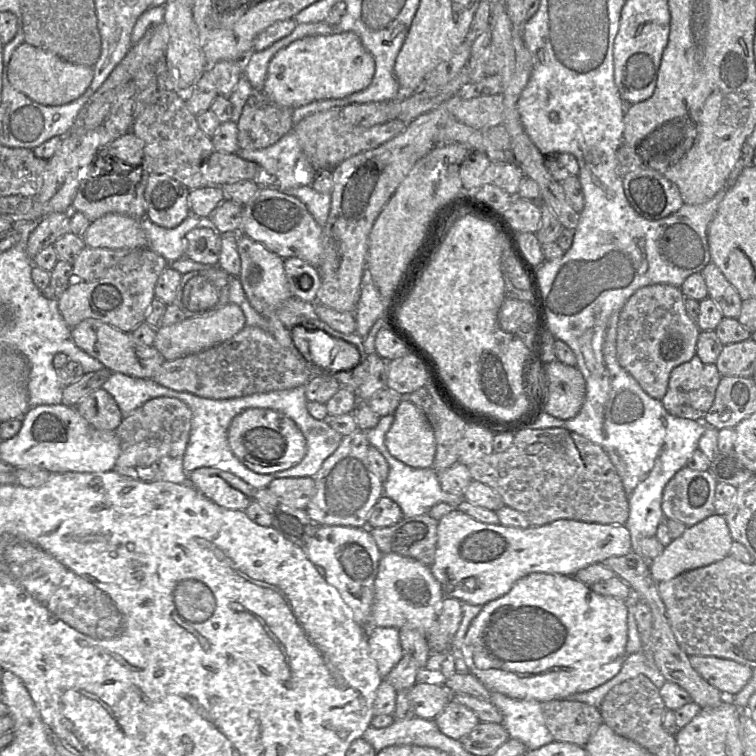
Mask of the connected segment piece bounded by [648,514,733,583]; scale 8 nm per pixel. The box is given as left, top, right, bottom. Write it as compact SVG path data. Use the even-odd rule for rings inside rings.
M711 515L694 526L687 527L681 537L674 539L664 551L649 563L652 578L660 583L678 575L707 566L729 555L733 539L725 517Z

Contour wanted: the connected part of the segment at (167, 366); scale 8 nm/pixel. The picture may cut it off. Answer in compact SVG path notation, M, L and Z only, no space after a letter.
M245 326L219 345L164 361L152 380L175 391L203 398L229 399L296 388L306 385L310 378L307 367L269 332L256 326Z

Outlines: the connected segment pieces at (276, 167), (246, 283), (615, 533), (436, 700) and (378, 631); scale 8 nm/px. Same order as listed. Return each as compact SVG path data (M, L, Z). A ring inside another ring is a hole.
M293 130L267 148L238 149L236 154L242 159L255 162L275 176L279 189L311 186L319 174L308 161Z
M243 233L238 234L237 249L241 259L241 271L238 278L245 295L251 306L260 315L267 317L281 302L292 296L284 271L284 259Z
M453 510L450 513L444 515L438 521L435 560L430 567L430 570L433 576L436 578L436 580L440 583L445 598L454 598L459 600L460 602L465 602L470 605L484 606L488 602L507 594L517 580L528 574L540 572L548 574L575 576L575 574L579 570L586 568L591 564L601 563L603 560L609 557L625 556L631 551L633 551L631 534L628 528L625 525L621 524L600 524L594 522L582 522L569 519L559 519L543 526L530 526L528 528L517 528L517 527L504 526L501 525L500 523L499 524L482 523L473 519L472 517L468 516L467 514L461 511Z
M416 683L407 692L415 717L436 719L451 701L452 693L444 683Z
M371 627L368 631L371 656L384 679L403 657L399 630L393 627Z

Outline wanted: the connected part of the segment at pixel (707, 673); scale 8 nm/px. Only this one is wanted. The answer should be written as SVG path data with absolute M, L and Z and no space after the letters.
M689 656L692 668L723 694L735 695L752 677L752 669L733 660L708 656Z

